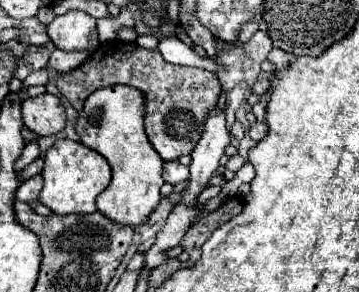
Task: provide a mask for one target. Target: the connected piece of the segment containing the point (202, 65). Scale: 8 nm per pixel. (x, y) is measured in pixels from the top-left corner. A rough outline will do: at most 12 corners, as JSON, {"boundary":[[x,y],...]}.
{"boundary":[[175,35],[159,37],[159,53],[175,65],[219,71]]}

